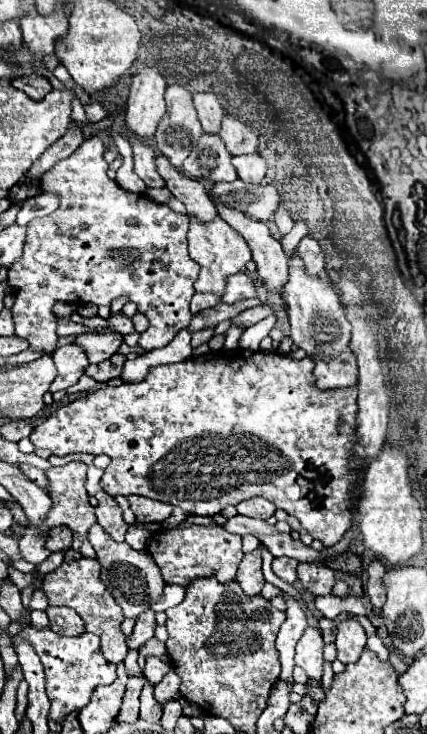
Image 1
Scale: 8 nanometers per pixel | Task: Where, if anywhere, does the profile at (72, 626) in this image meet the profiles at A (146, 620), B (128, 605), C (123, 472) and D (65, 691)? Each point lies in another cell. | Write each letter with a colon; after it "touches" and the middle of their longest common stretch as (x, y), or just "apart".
A: apart
B: apart
C: apart
D: touches (65, 635)

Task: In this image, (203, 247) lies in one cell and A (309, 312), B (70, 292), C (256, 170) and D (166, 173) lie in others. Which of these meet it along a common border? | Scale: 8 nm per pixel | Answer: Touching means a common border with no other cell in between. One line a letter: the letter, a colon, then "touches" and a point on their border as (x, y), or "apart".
A: apart
B: touches (190, 256)
C: apart
D: touches (203, 220)

